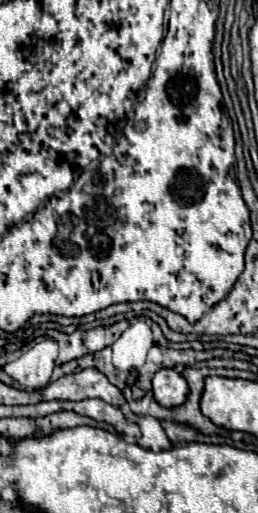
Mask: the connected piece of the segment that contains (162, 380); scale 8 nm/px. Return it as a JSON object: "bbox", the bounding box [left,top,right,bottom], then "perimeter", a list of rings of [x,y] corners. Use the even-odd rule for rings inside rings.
{"bbox":[152,369,188,407],"perimeter":[[[160,369],[152,379],[152,391],[154,391],[154,399],[162,407],[176,407],[186,401],[188,385],[186,379],[174,369]]]}

